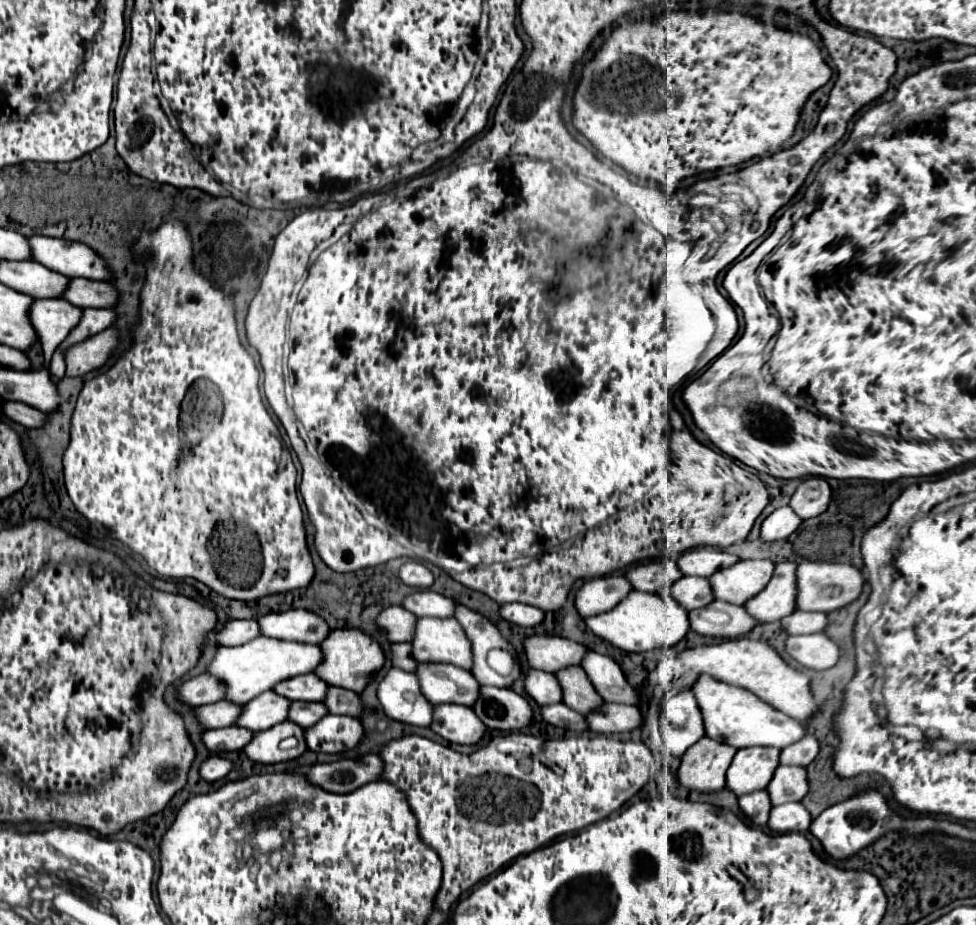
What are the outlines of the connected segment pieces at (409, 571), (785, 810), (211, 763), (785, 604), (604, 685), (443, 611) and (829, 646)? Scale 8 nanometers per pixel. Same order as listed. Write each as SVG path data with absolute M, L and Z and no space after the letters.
M409 560L399 570L401 580L411 588L429 588L433 584L433 574L417 560Z
M789 802L781 804L777 808L771 808L767 826L773 832L805 832L811 824L809 812L803 808L801 802Z
M209 756L201 766L199 766L199 774L205 782L215 782L219 778L225 778L227 772L231 770L231 762L219 756Z
M797 562L775 564L773 578L765 590L755 594L751 602L743 604L759 624L777 622L795 610L795 568Z
M587 650L585 658L581 660L581 668L605 702L639 704L637 692L627 684L619 664L611 656Z
M417 590L409 592L401 606L415 616L433 616L433 618L449 618L453 616L455 602L451 598L445 598L433 590Z
M825 634L789 636L785 642L785 652L809 670L831 668L839 658L839 646Z

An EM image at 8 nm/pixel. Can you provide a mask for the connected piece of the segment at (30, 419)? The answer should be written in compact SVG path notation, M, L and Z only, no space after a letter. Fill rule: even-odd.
M5 400L5 402L1 404L1 412L3 412L9 420L13 420L13 422L25 426L25 428L43 426L43 422L45 422L45 414L43 414L43 412L31 408L29 404L23 404L23 402Z

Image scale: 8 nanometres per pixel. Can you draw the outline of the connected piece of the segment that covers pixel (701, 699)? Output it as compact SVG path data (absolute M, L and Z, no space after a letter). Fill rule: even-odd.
M699 676L699 680L693 686L693 694L703 714L705 736L717 742L725 742L735 748L771 746L781 750L805 736L805 730L799 720L775 710L773 706L769 706L745 688L723 684L711 676Z

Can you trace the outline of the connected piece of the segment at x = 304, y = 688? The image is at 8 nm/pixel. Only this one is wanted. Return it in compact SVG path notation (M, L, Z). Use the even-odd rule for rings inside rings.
M313 672L287 678L285 682L273 686L273 692L277 692L279 696L285 696L287 700L305 700L305 702L307 700L321 702L321 698L325 698L325 690L327 684L321 678L317 678Z

